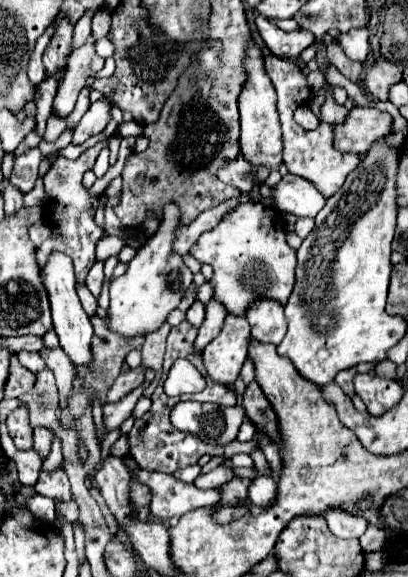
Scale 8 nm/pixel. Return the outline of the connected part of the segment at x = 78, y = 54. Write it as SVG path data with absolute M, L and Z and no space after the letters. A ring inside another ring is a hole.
M90 34L88 40L70 54L66 74L54 98L54 112L60 118L66 118L74 110L76 98L80 90L86 86L86 80L104 68L104 58L96 54L94 44L96 44L96 38Z

